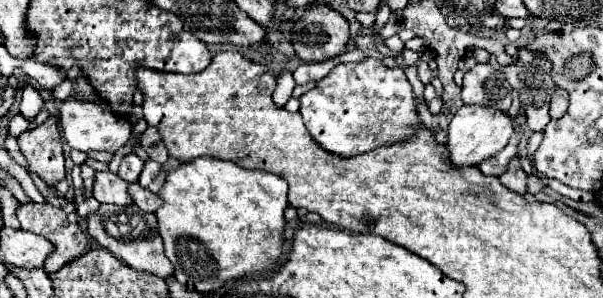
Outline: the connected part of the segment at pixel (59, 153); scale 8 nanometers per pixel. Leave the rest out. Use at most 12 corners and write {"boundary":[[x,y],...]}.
{"boundary":[[55,117],[17,141],[29,169],[43,181],[65,179]]}

